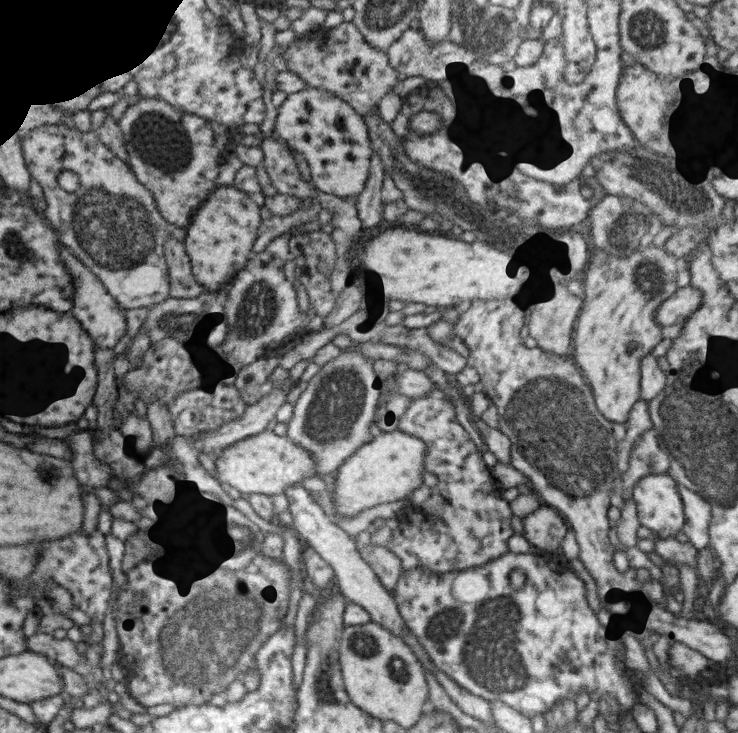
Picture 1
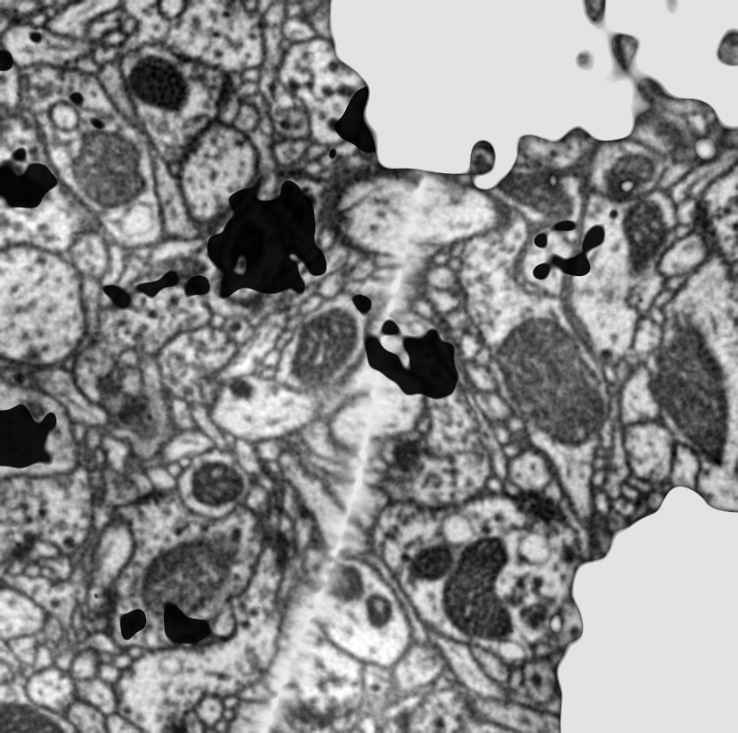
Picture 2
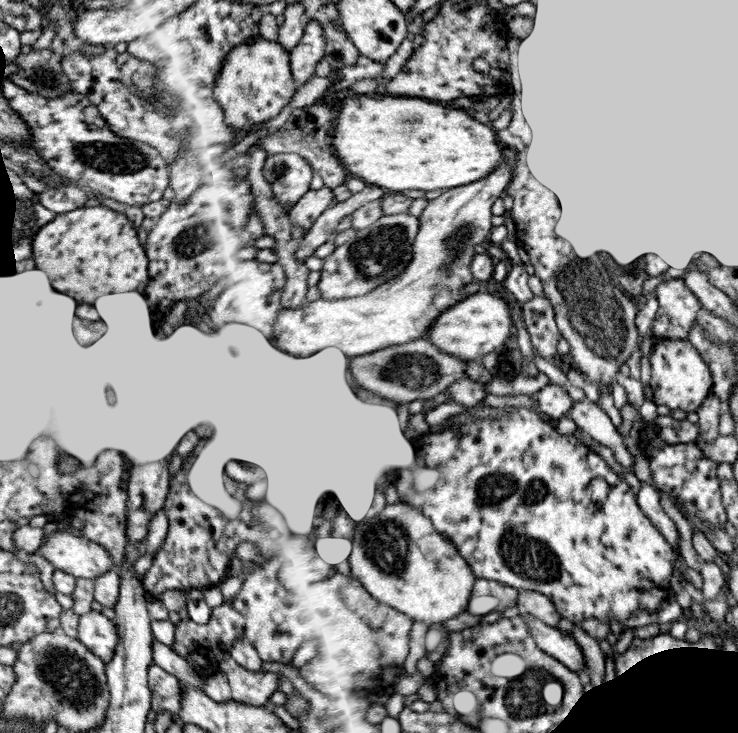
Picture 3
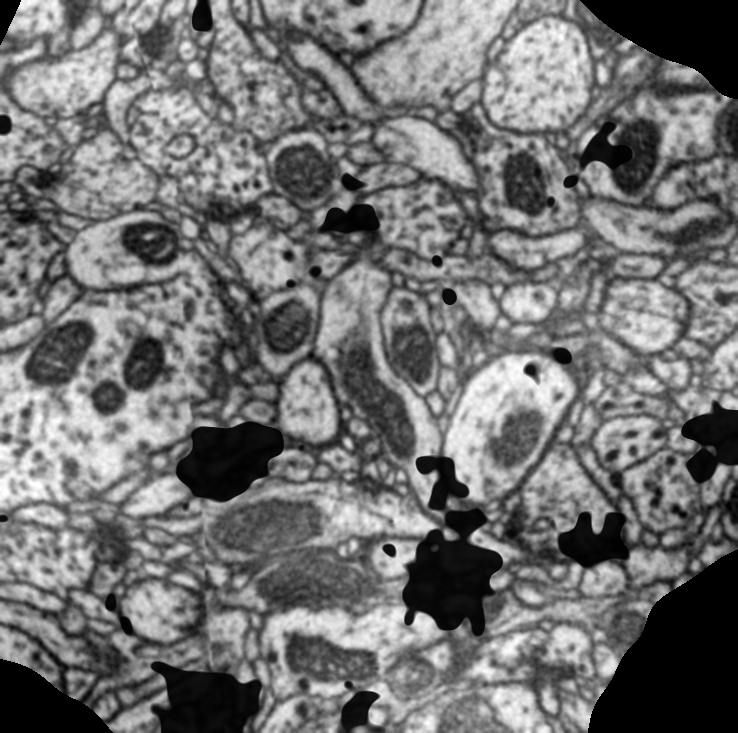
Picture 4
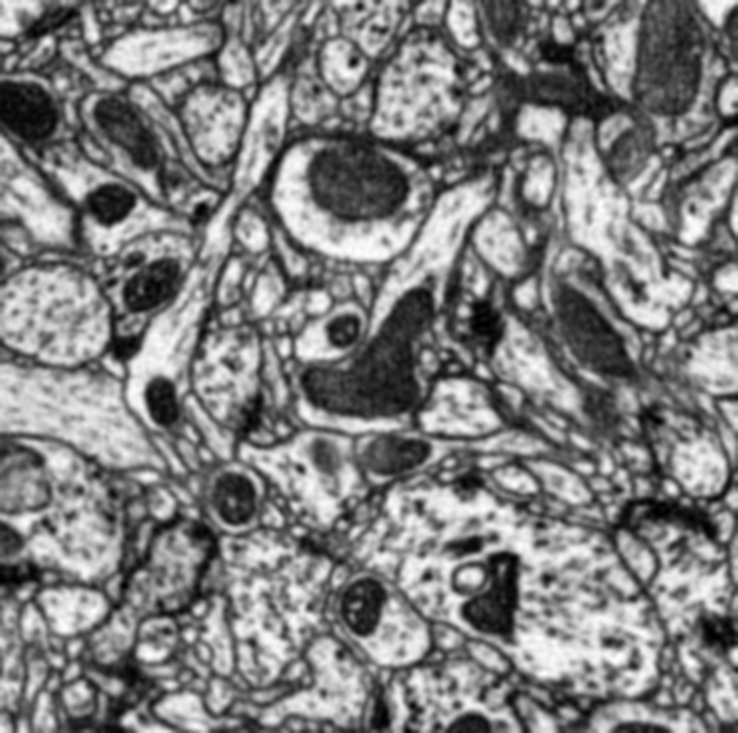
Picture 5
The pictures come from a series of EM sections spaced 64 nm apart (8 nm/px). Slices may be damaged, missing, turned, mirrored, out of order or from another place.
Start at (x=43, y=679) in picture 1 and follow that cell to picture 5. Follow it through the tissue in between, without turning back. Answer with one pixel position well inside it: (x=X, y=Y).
(x=67, y=611)

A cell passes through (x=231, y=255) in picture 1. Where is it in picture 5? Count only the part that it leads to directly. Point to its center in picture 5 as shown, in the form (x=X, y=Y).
(x=215, y=120)

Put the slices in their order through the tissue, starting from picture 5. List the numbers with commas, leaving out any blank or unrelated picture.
5, 4, 3, 2, 1

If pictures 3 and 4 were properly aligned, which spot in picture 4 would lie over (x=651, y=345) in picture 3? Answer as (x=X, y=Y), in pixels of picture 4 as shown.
(x=197, y=596)

